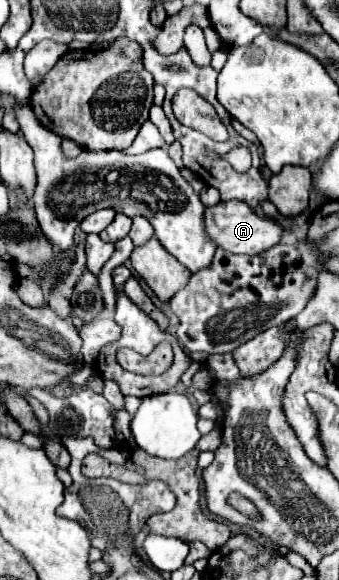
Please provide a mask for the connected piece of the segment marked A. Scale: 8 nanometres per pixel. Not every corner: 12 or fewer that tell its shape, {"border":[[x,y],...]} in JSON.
{"border":[[246,202],[204,212],[206,236],[232,254],[260,254],[282,226]]}

